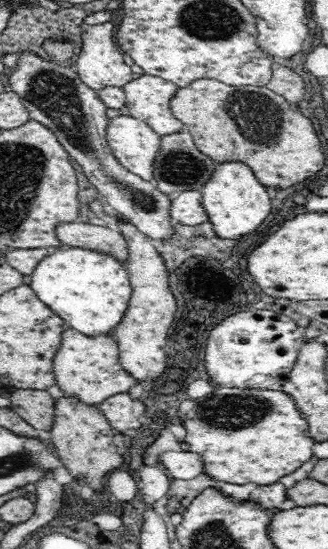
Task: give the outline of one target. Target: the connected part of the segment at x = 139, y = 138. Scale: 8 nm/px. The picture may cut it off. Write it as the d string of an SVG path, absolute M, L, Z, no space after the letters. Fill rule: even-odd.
M131 115L108 119L106 139L115 158L129 172L152 181L152 162L160 149L160 134Z

